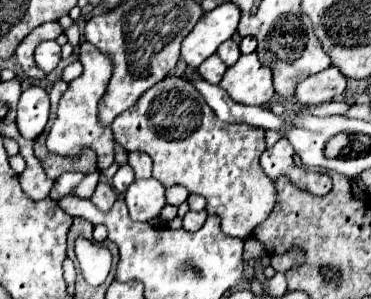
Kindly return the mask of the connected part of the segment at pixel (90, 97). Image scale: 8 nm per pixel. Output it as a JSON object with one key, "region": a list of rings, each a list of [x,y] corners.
{"region":[[[88,42],[82,44],[80,62],[84,66],[84,72],[82,72],[82,76],[78,76],[76,80],[72,80],[68,84],[68,90],[60,98],[56,120],[54,120],[52,130],[48,132],[46,138],[46,147],[50,152],[64,154],[64,156],[80,156],[80,152],[84,148],[90,148],[97,154],[97,164],[100,167],[98,169],[104,170],[114,162],[116,140],[112,136],[112,130],[102,126],[100,120],[98,120],[98,102],[104,96],[106,86],[110,82],[112,64],[110,64],[110,60],[102,52],[98,52]]]}

